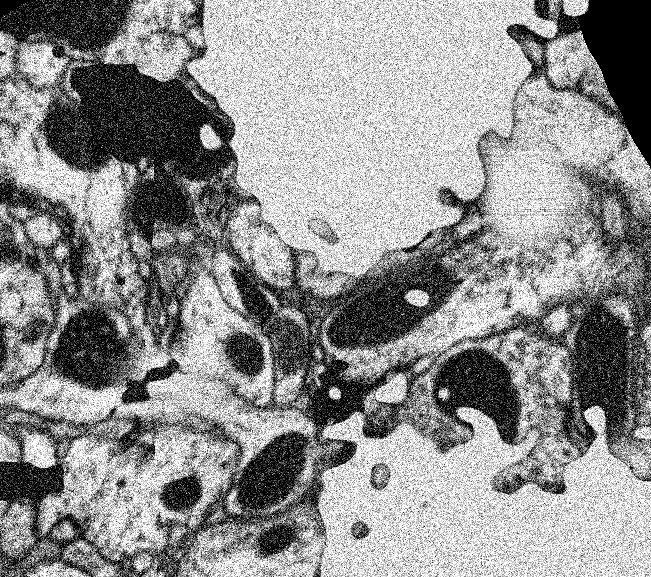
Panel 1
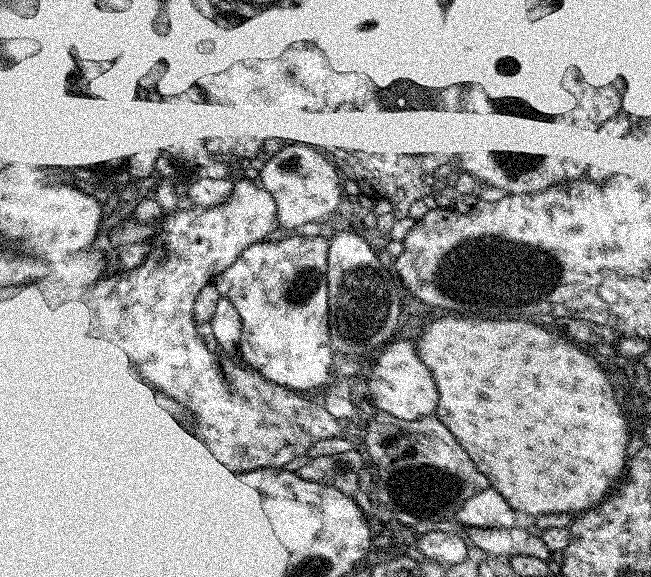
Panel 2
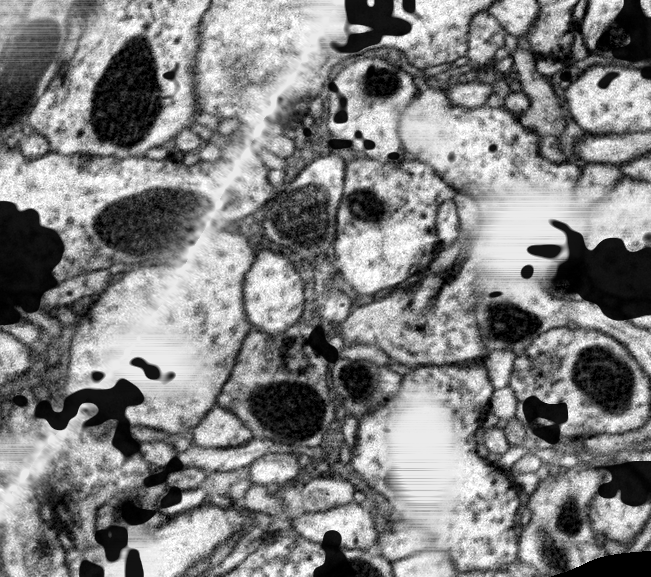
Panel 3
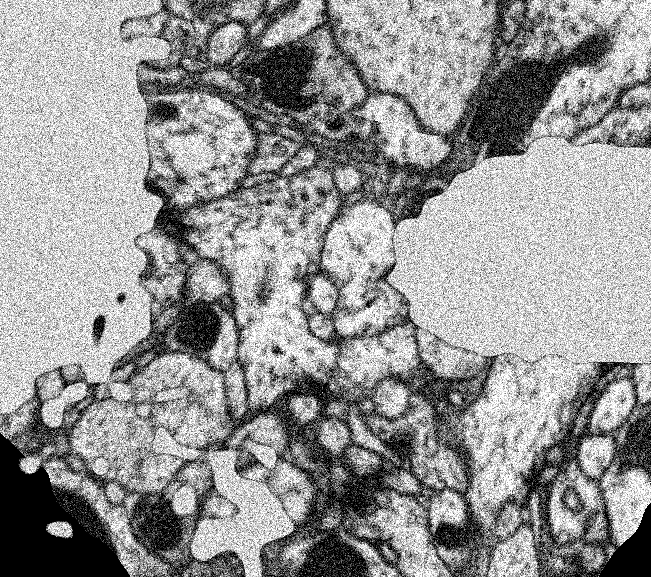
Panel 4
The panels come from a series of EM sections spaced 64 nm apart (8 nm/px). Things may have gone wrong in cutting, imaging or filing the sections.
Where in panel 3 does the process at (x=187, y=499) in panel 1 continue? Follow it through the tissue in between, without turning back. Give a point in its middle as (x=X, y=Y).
(x=483, y=152)

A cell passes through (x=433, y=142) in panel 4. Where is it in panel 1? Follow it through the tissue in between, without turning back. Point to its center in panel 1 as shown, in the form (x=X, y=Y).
(x=258, y=243)

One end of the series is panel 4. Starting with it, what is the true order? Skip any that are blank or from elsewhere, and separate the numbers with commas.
4, 2, 3, 1

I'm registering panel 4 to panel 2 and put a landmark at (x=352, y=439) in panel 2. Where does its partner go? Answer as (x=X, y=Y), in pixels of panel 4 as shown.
(x=320, y=153)

